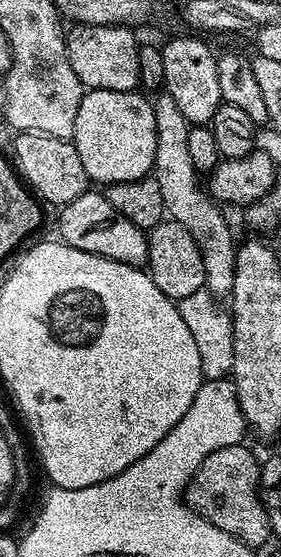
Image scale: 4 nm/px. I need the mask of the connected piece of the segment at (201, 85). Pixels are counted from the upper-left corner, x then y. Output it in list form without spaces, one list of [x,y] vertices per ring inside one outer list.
[[[189,36],[193,37],[173,37],[161,49],[165,76],[163,89],[168,97],[175,99],[179,111],[183,111],[190,126],[208,126],[212,122],[215,111],[223,104],[219,91],[217,57],[200,41],[202,40],[200,36]]]

